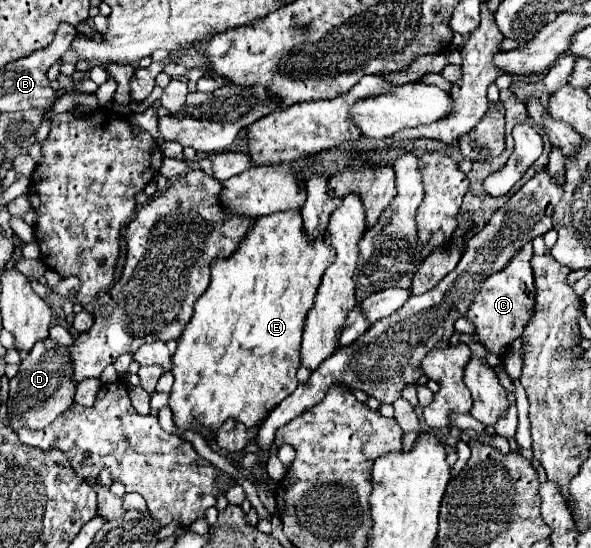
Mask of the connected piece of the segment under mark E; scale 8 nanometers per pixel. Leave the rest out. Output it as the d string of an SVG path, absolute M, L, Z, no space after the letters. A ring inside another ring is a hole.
M285 210L259 216L229 258L215 258L211 262L211 284L195 302L193 318L185 326L171 358L175 382L169 408L181 430L189 430L193 418L201 422L207 432L215 432L227 418L235 418L245 426L261 424L267 412L295 390L295 372L301 366L299 344L303 316L311 310L323 268L327 268L335 256L327 238L327 232L321 232L313 240L303 230L301 212Z

